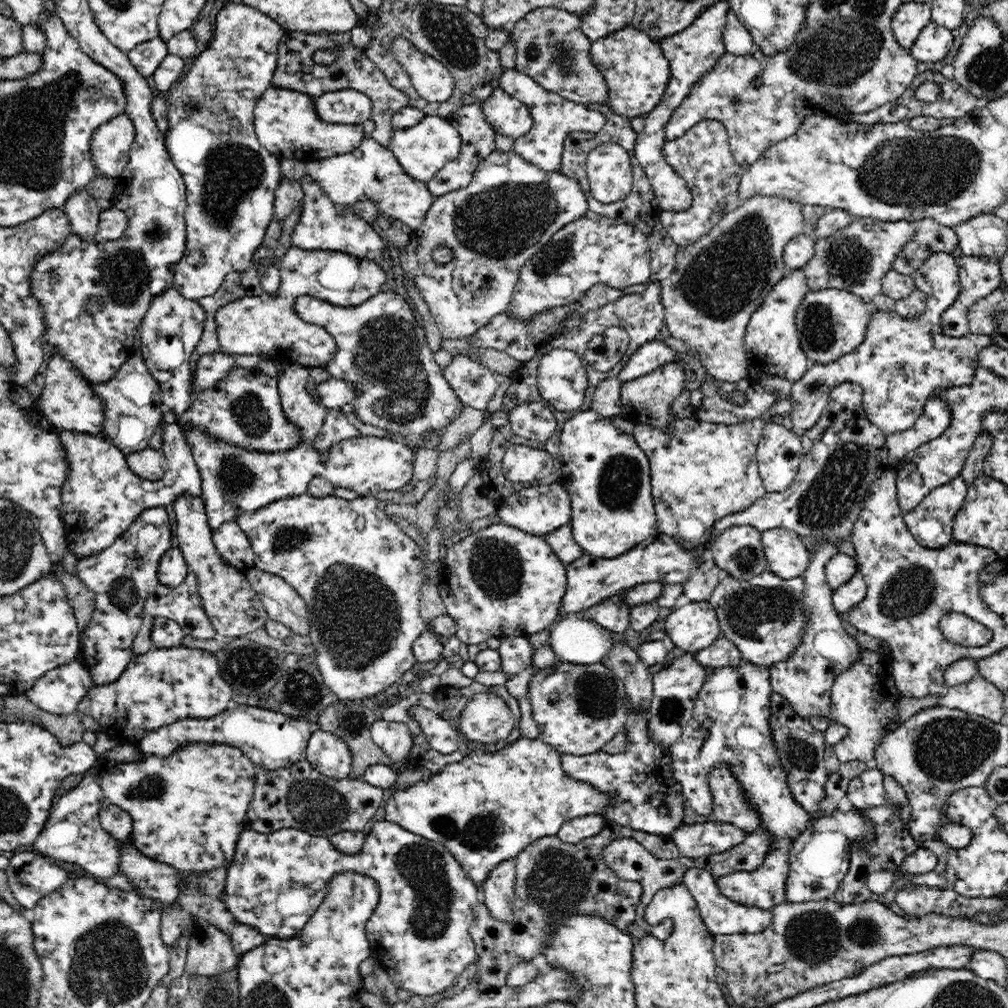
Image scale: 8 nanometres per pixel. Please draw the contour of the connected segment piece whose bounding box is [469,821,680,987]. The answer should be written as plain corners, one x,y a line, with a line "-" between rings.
607,822
598,834
568,844
558,835
537,838
520,851
515,861
514,921
510,925
498,923
489,915
485,904
476,904
469,933
477,949
480,979
478,982
501,987
505,985
511,964
520,959
536,960
539,948
549,937
549,930
562,924
562,917
579,911
596,911
605,915
614,926
627,930
636,918
636,905
641,901
643,888
636,881
625,881
614,874
602,859
602,850
616,838
633,838
659,859
680,856
671,835
655,835

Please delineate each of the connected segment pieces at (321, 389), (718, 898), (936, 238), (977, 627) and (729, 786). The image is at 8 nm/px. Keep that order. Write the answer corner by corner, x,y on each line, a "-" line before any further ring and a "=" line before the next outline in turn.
329,377
327,380
317,384
315,391
310,394
314,401
324,409
333,409
340,407
347,409
354,399
354,383
338,380
338,378
=
688,869
683,874
682,880
682,883
688,887
688,890
697,902
702,921
713,935
760,932
770,926
771,915
768,910
752,908
726,898
724,894
718,892
718,885
715,884
716,877
712,876
707,870
=
931,218
916,221
915,224
914,237
895,256
893,262
893,269
902,274
916,272
932,254
949,253
959,246
959,239
952,228
941,226
=
960,612
943,614
939,620
939,627
944,638
958,646
986,646
992,640
992,632
986,626
=
719,761
709,773
709,787
713,795
712,820
730,823
746,834
762,826
762,814
746,797
745,784
738,780
728,761

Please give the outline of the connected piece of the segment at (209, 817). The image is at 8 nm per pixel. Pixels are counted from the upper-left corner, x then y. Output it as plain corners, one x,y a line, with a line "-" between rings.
220,743
190,744
164,760
148,753
142,753
139,761
122,761
116,765
98,760
88,772
82,773
82,782
76,788
66,792
58,802
52,804
45,827
31,846
43,856
78,864
98,878
116,876
119,874
119,844
99,821
99,814
105,806
114,804
129,811
133,817
134,830
131,834
134,845
146,855
173,865
179,874
179,892
182,892
188,882
188,872
200,874
216,868
227,868
230,864
239,832
245,829
243,822
254,796
256,772
246,754

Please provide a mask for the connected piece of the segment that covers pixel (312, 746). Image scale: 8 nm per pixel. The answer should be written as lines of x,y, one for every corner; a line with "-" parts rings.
322,729
313,732
305,755
305,759
312,762
324,777
348,779
352,774
350,749
347,742
335,734

